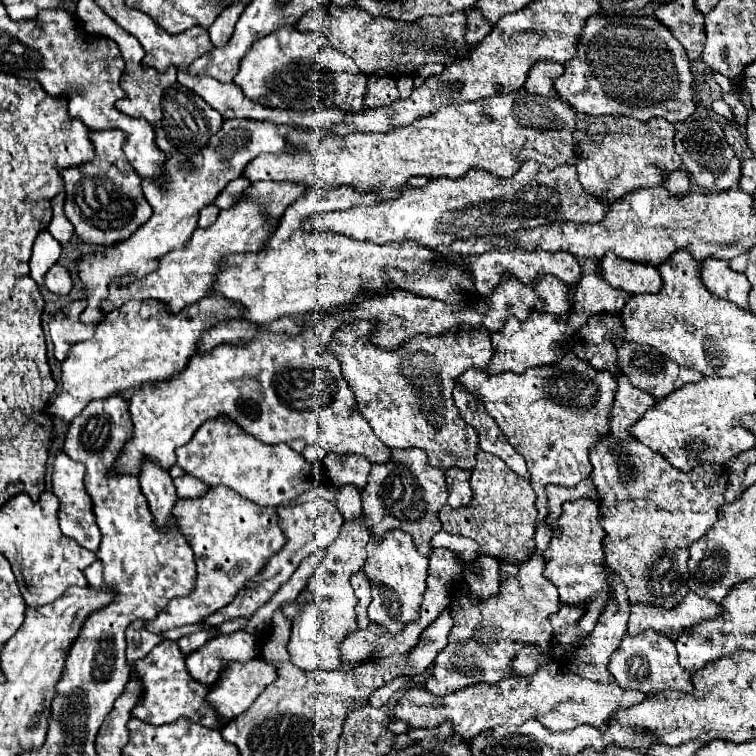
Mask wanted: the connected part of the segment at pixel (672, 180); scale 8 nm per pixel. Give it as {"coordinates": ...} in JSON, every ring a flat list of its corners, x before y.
{"coordinates":[[674,170,666,176,666,180,660,184,664,190,668,190,674,196,682,196,690,192,690,176,686,170]]}

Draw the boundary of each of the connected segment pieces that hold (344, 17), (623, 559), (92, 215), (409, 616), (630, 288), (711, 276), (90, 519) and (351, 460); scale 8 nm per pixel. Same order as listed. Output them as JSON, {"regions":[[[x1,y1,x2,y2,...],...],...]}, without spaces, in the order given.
{"regions":[[[334,2,308,10,296,24,298,30,314,30,328,38,328,42,342,54,350,56,356,66,370,76,374,70,386,70,396,78,410,74,416,66,424,64,450,64,456,58,464,58,470,52,466,42,466,14,454,12,448,16,424,16,416,22,394,20,388,16,370,18,364,10,358,10,358,4,336,6]],[[618,376,618,390,614,398,614,406,610,412,610,432,608,436,592,448,590,462,594,466,590,478,598,488,600,494,600,514,602,514,602,528,606,530,604,538,604,554,606,564,624,580,626,592,630,602,642,602,646,606,664,606,674,608,686,598,688,586,688,548,692,542,702,538,716,522,718,508,724,504,724,488,728,482,726,466,718,464,702,464,696,466,692,472,680,472,670,466,654,450,638,444,628,432,626,426,634,424,650,406,654,406,656,398,638,390,626,376]],[[94,130,90,140,96,148,96,158,88,164,62,170,66,184,64,214,74,224,76,236,90,246,110,246,126,240,134,230,146,222,152,214,152,206,146,202,138,172,126,162,122,144,126,134,122,130]],[[370,530,370,542,366,546,368,558,362,566,362,572,370,578,372,584,372,602,368,606,370,622,382,624,388,632,396,634,408,622,418,618,418,608,422,602,422,592,426,590,428,576,428,558,418,552,410,534,402,530,390,530,386,538,374,538]],[[604,254,604,258,600,258,598,262,598,270,604,282,628,294,654,294,662,286,656,266,642,262,626,262,614,254]],[[706,258,700,268,700,278,706,290,716,298,724,298,740,308,748,308,750,282,744,274,734,272,726,260]],[[58,454,56,462,54,462,54,474,52,474,52,492,58,496,60,500,60,510,58,510,58,518,60,518,60,530,64,536,74,538,78,544,82,544,84,548,96,552,100,546,100,530,94,522,94,510,92,510,92,498,88,496,88,492,84,490,84,476,86,476,86,468,74,460,70,460,66,454]],[[328,452,324,458,326,474,334,486,342,486,342,484,354,484,356,488,366,486,370,466,372,464,366,458,354,454,344,456,344,454]]]}

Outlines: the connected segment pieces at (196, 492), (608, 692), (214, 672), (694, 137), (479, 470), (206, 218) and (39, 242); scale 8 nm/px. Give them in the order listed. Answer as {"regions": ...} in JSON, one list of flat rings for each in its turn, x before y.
{"regions":[[[188,474,174,478,174,486,176,486,176,492,180,498,196,498,208,490,208,486,204,482,200,482,198,478,188,476]],[[550,662,550,666,542,666,542,670,536,670,532,676,504,678,498,684,474,684,474,686,466,686,462,690,456,690,454,694,448,694,444,698,438,698,424,688,410,688,400,698,400,704,394,708,394,714,396,714,396,718,402,718,404,722,408,722,414,728,434,728,434,726,440,726,442,722,450,722,458,736,470,740,470,738,478,736,482,730,490,730,500,724,522,726,528,720,538,720,538,722,542,722,542,726,546,726,552,732,564,732,564,730,568,732,580,724,588,724,598,730,606,730,606,726,610,726,610,718,614,712,618,712,620,708,630,708,638,702,644,702,646,698,648,698,646,694,634,692,634,690,622,690,618,684,600,684,600,682,592,682,592,680,582,680,580,676,572,674,572,670,566,664]],[[240,630,232,634,222,634,206,642,202,648,194,650,186,658,186,666,192,678,214,684,220,672,232,662,248,662,258,656,256,636]],[[688,118,682,124,676,124,676,136,674,136,676,152,682,158,684,168,690,172,692,180,698,186,704,186,708,190,730,190,738,186,740,178,740,160,736,158,734,150,724,140,722,126,710,118]],[[478,452,478,464,472,470,472,502,470,506,452,510,444,506,440,510,442,528,450,534,468,536,478,542,480,554,488,554,498,558,500,562,522,564,530,552,536,548,534,544,534,526,536,526,536,494,530,488,528,480,514,474,504,462,488,452]],[[210,204,210,206,202,208,202,210,200,210,200,214,198,214,198,226,200,226,200,228,210,226,210,224,216,220,216,216,218,216,218,206]],[[50,232,38,234,30,258,30,276,38,284,42,284,42,276,54,262,58,262,58,258,60,258,60,242]]]}

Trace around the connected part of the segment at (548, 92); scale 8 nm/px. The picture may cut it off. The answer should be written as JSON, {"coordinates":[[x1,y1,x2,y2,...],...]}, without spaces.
{"coordinates":[[544,60,544,62,536,62,530,72,528,72,528,78,526,78,526,84,524,88,528,92,534,92,538,96,544,96,544,98,558,98,558,92,554,90,554,80,560,78,560,74,564,72,564,66,558,64,558,62,550,62,550,60]]}

